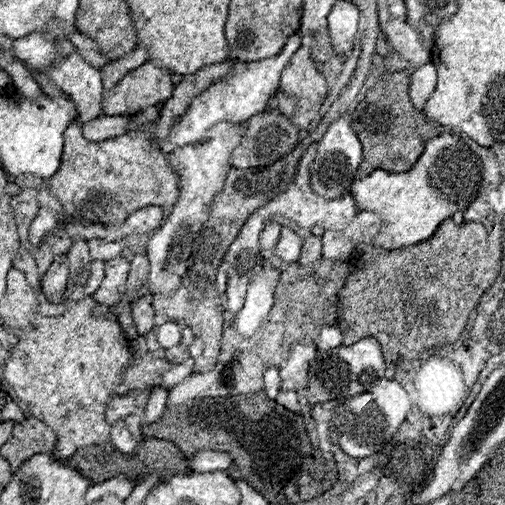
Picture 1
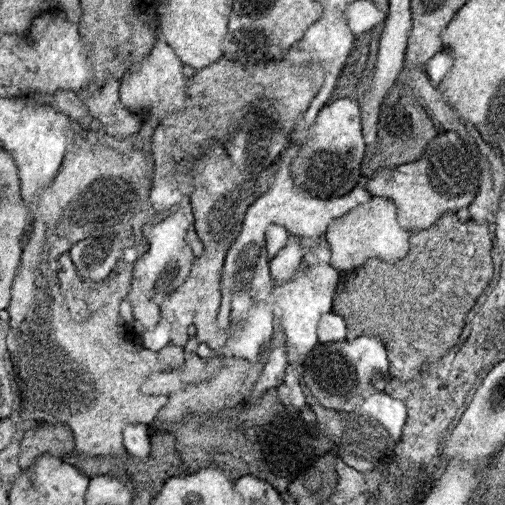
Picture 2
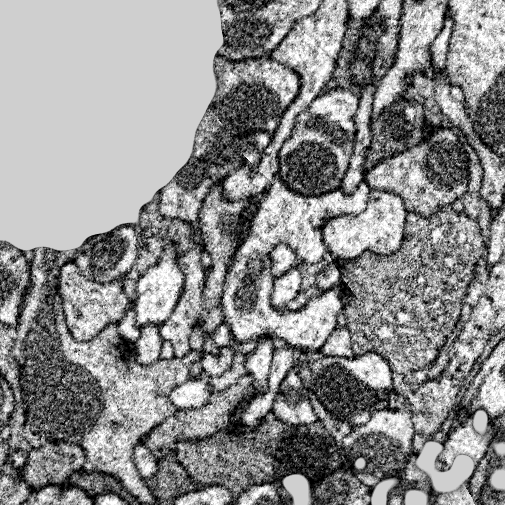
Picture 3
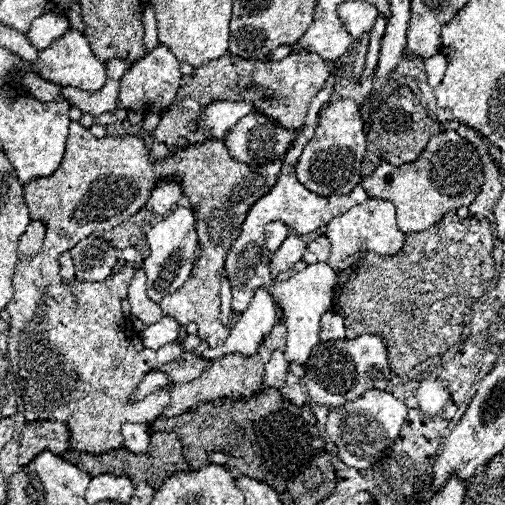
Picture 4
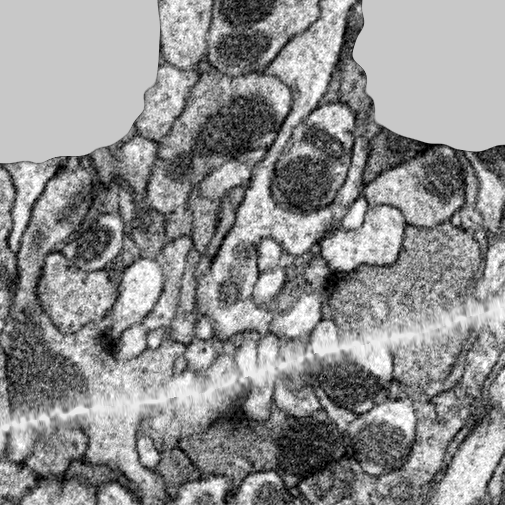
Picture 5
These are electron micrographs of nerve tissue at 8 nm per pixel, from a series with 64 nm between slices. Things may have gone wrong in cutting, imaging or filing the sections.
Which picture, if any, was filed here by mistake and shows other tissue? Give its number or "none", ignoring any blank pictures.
none

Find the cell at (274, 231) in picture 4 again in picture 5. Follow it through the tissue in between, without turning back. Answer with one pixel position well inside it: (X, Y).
(270, 256)

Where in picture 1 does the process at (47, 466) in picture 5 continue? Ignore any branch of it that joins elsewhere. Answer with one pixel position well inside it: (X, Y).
(33, 436)

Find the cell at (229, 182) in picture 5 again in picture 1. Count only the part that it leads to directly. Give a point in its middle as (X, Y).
(268, 137)

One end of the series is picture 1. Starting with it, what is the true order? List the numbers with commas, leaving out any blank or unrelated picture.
1, 4, 2, 3, 5

